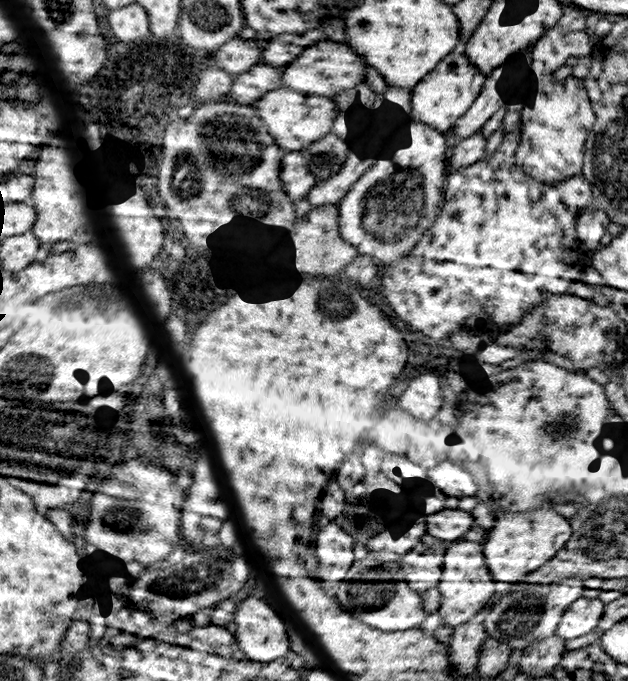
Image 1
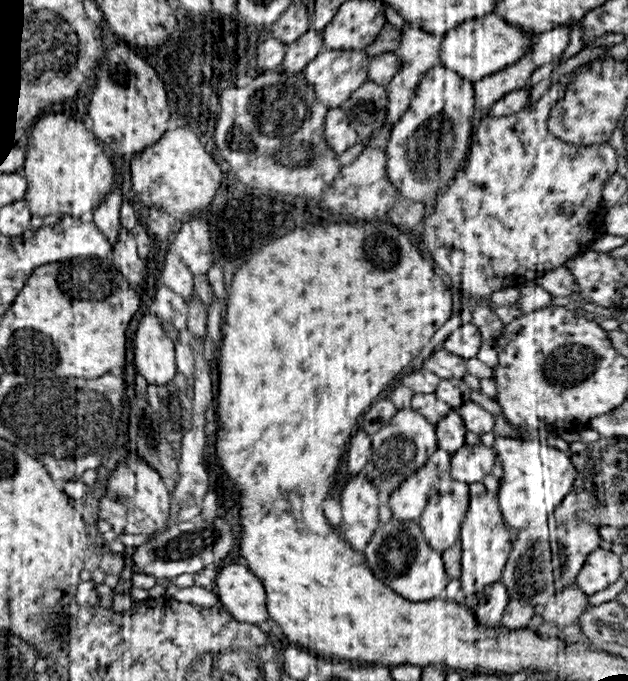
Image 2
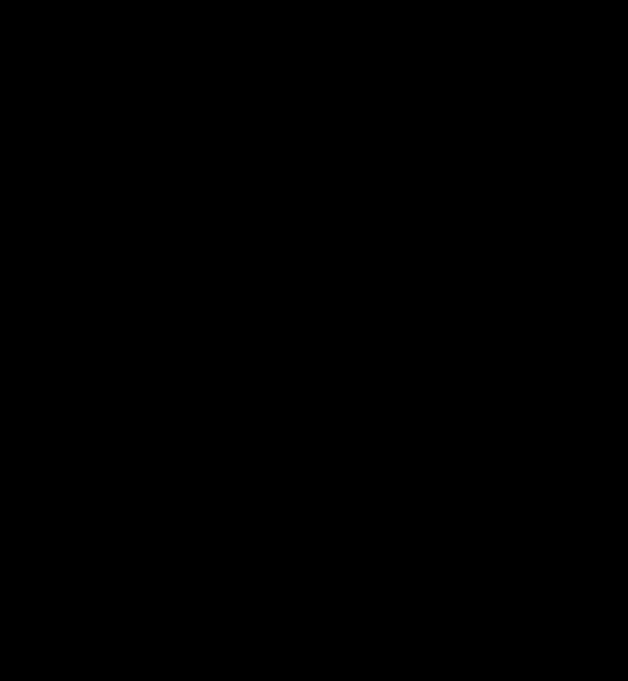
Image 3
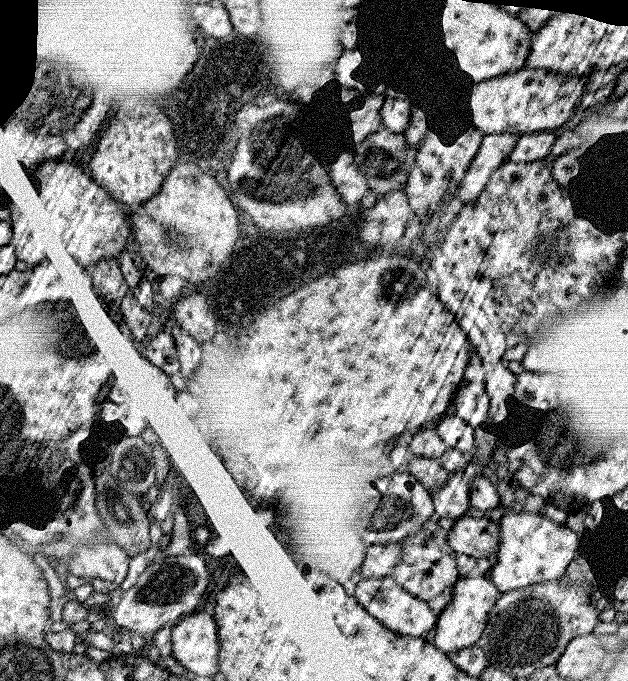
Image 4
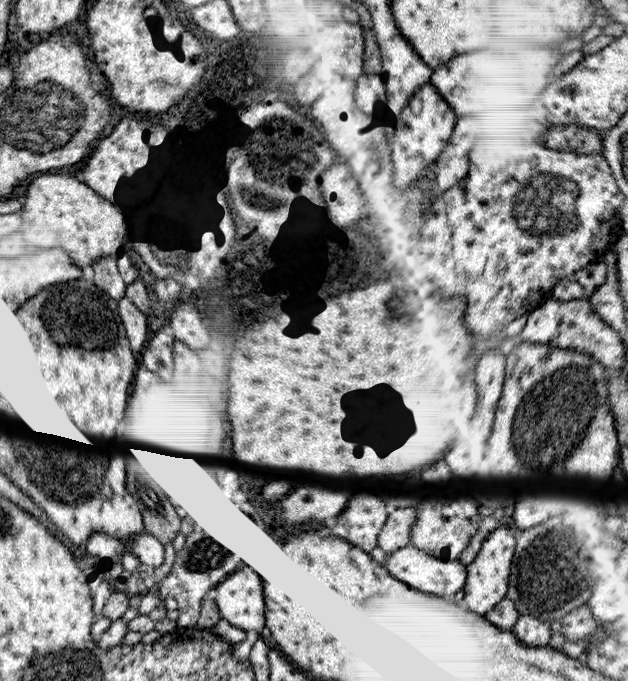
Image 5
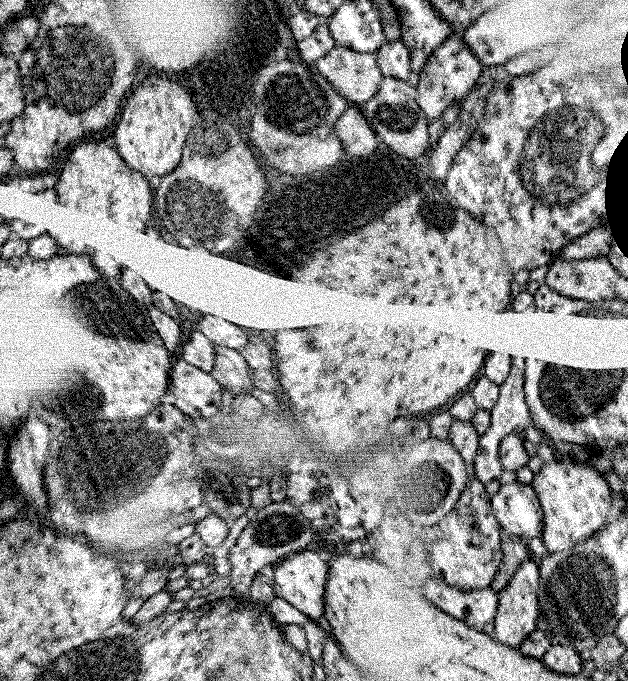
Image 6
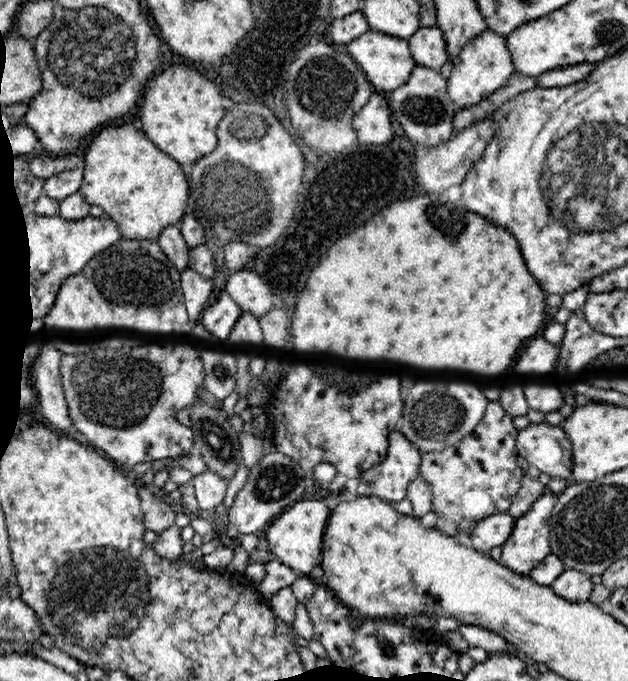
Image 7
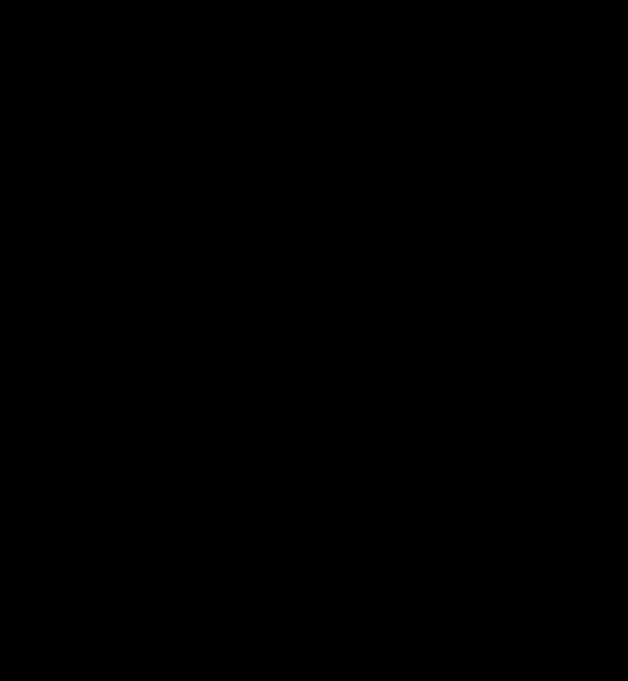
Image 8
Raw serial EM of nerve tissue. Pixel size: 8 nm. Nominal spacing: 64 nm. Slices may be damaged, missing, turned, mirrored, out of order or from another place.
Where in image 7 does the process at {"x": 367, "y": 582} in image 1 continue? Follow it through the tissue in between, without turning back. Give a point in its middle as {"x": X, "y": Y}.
{"x": 496, "y": 530}

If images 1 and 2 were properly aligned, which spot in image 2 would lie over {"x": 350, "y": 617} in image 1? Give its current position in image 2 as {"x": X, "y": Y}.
{"x": 375, "y": 581}

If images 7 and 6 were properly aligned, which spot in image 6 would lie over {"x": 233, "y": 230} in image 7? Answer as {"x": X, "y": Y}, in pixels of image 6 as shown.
{"x": 195, "y": 242}

